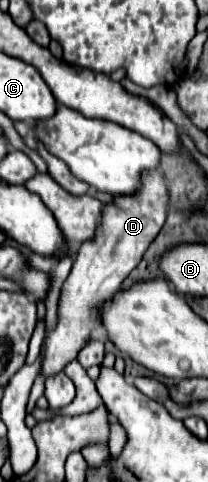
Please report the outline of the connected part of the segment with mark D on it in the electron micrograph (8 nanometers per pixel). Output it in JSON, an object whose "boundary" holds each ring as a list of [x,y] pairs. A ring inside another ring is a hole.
{"boundary":[[[162,169],[156,173],[144,173],[144,189],[136,197],[116,197],[116,205],[104,205],[104,217],[100,217],[100,233],[96,241],[86,241],[74,259],[72,271],[62,285],[58,305],[58,325],[46,337],[44,367],[40,373],[46,377],[56,375],[64,365],[76,359],[78,351],[86,345],[94,327],[100,327],[98,309],[104,305],[130,271],[140,263],[144,251],[162,229],[168,213],[168,185]]]}

